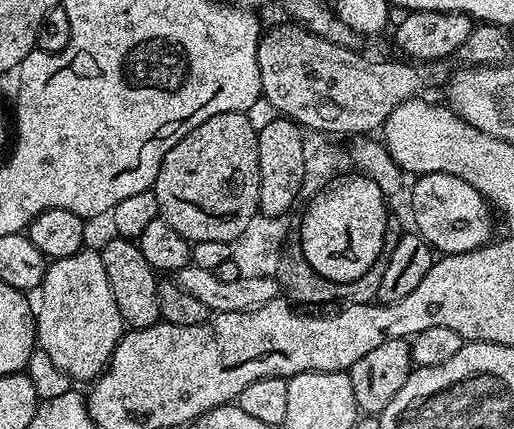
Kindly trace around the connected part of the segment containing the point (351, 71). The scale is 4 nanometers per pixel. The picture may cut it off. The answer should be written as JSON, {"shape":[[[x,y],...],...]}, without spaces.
{"shape":[[[295,21],[287,22],[280,23],[269,31],[267,28],[260,36],[260,44],[256,50],[260,93],[275,112],[299,123],[301,128],[309,132],[327,132],[333,137],[343,137],[342,135],[364,137],[369,133],[379,132],[384,126],[386,117],[390,117],[390,113],[394,113],[394,109],[398,109],[402,101],[423,96],[428,93],[424,91],[430,90],[431,87],[443,88],[454,71],[453,65],[450,65],[451,62],[447,58],[422,61],[417,65],[408,61],[375,63],[374,60],[359,55],[359,50],[343,47],[334,41],[326,41]]]}

